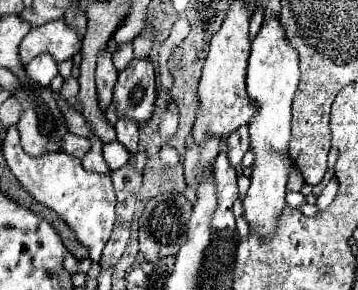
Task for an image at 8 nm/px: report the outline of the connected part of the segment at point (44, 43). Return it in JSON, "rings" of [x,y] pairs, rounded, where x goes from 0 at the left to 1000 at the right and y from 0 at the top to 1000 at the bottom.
{"rings":[[[148,69],[109,97],[92,97],[64,131],[64,172],[53,172],[59,221],[70,228],[109,186],[142,186],[159,214],[198,207],[226,172],[226,124],[198,103],[182,69]]]}

